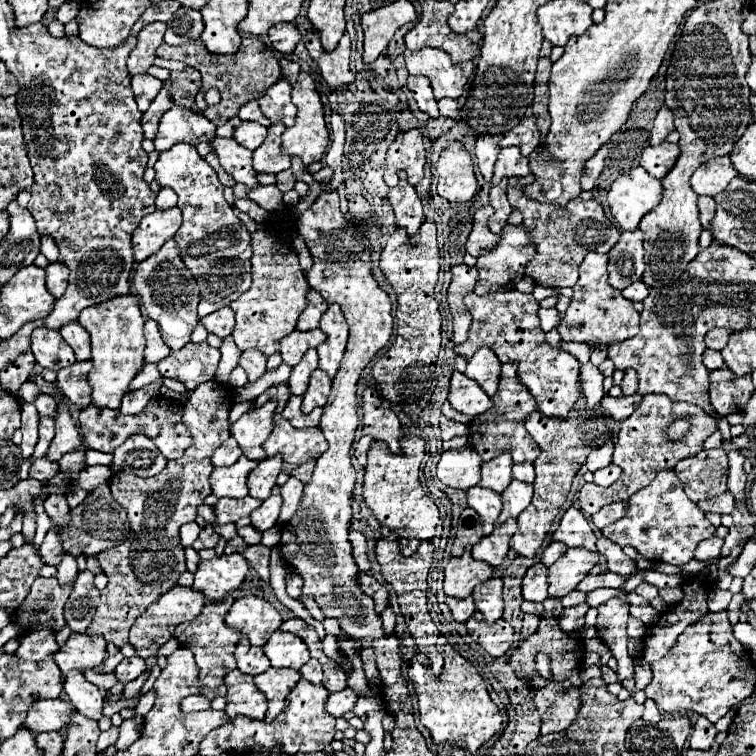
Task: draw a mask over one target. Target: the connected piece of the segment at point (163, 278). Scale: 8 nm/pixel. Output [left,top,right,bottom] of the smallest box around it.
[133,240,199,350]

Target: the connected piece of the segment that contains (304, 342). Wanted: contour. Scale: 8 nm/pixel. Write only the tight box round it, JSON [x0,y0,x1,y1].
[281,328,325,366]

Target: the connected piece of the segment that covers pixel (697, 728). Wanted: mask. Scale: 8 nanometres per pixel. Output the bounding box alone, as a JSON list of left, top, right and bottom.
[689,716,717,750]

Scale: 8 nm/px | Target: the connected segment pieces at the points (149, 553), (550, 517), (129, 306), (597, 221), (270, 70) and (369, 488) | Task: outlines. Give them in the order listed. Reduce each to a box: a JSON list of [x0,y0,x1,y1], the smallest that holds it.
[[87,382,231,648],[511,412,613,558],[79,294,145,408],[507,186,619,288],[157,38,281,124],[363,436,439,557]]

